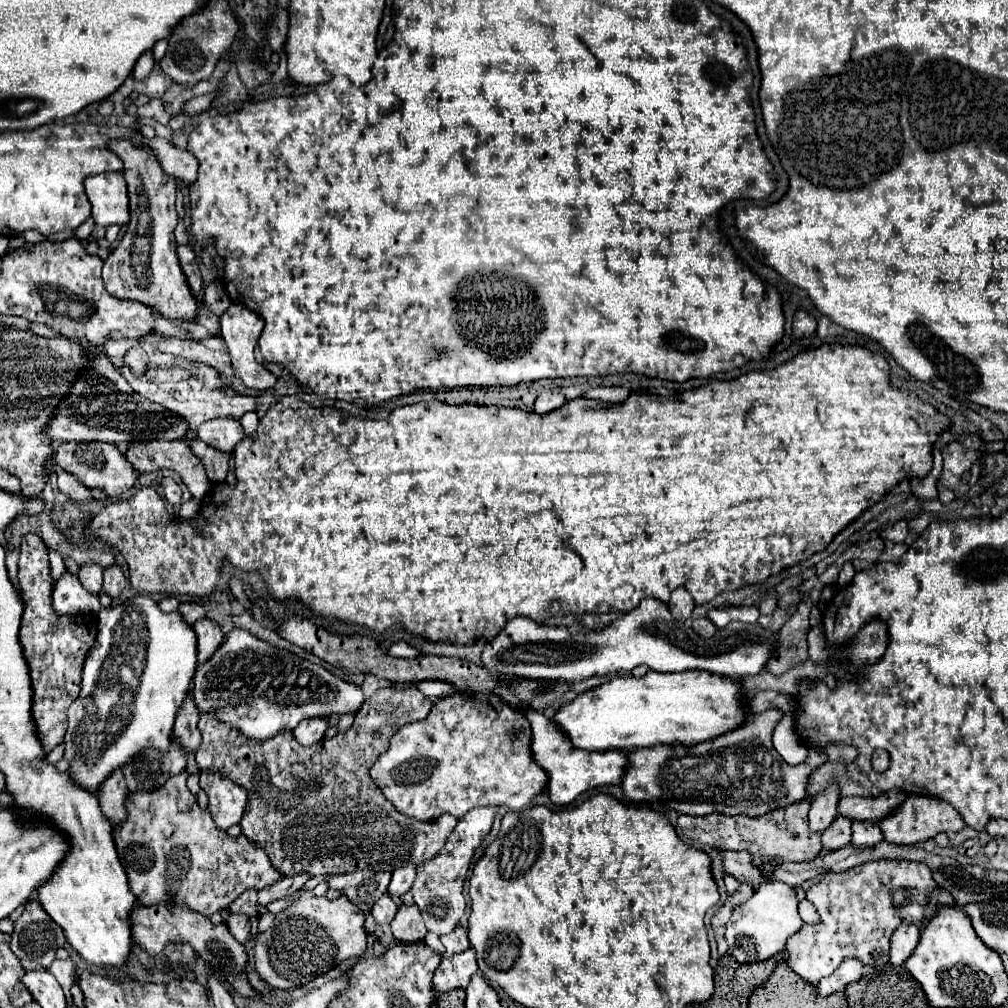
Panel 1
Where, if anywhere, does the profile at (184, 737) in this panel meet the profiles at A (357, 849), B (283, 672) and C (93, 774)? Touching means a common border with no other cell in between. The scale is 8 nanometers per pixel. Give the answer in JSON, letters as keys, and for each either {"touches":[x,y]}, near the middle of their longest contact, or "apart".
{"A":{"touches":[200,732]},"B":{"touches":[194,701]},"C":{"touches":[175,714]}}

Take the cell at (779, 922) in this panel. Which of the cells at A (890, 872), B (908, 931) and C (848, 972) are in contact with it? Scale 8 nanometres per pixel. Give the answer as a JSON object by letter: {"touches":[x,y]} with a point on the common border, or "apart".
{"A":{"touches":[791,935]},"B":"apart","C":"apart"}

